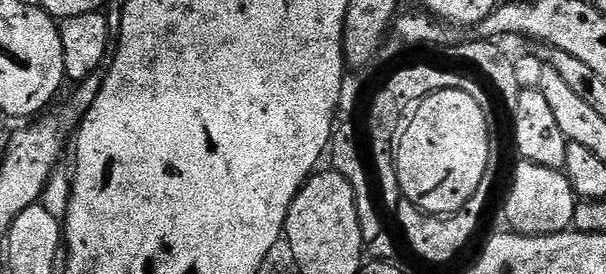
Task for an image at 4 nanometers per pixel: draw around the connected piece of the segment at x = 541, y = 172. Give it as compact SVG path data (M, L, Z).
M523 160L517 161L516 171L512 174L512 191L504 202L504 214L513 231L530 236L560 234L571 227L577 197L564 170L546 168Z

